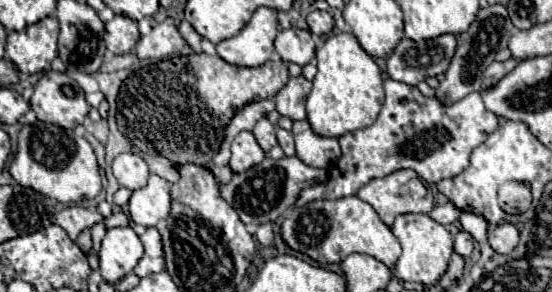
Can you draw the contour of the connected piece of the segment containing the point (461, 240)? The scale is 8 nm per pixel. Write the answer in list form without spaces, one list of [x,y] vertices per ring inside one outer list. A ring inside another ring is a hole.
[[[461,230],[461,232],[455,236],[455,244],[453,244],[453,248],[455,248],[455,252],[461,254],[463,258],[469,258],[471,252],[473,252],[473,244],[475,244],[473,236],[471,236],[469,232]]]

